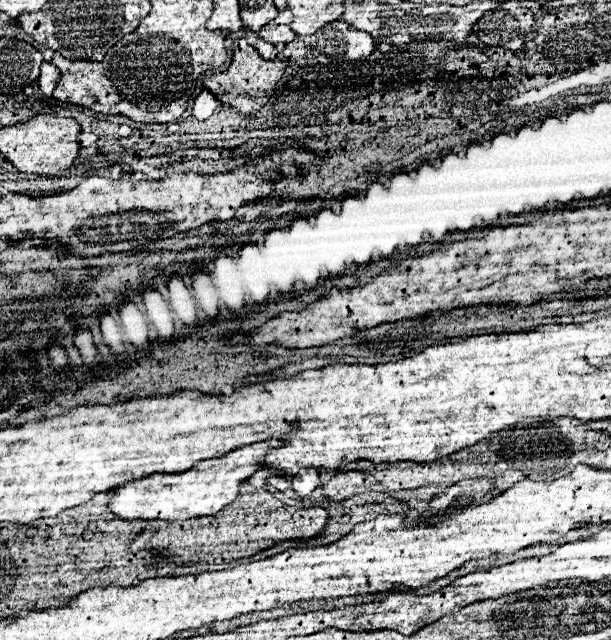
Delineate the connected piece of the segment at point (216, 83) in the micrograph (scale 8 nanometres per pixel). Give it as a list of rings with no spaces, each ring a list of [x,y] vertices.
[[[238,38],[234,44],[232,44],[232,62],[230,66],[220,72],[220,74],[210,74],[210,76],[204,76],[204,86],[214,92],[214,96],[222,102],[222,104],[228,104],[232,108],[236,108],[238,112],[242,114],[250,114],[258,108],[262,108],[272,92],[274,92],[274,86],[276,82],[282,78],[284,74],[284,68],[286,68],[286,62],[282,60],[264,60],[254,46],[250,46],[246,42],[246,38]]]

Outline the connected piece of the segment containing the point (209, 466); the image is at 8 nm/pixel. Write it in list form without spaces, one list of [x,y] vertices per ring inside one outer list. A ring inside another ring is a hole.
[[[278,440],[258,442],[252,446],[238,448],[234,452],[228,452],[226,456],[202,460],[202,464],[194,464],[188,472],[182,474],[152,474],[142,480],[134,480],[130,484],[124,484],[122,488],[114,490],[114,496],[108,504],[110,512],[122,520],[188,520],[198,516],[214,516],[218,514],[226,504],[234,502],[238,496],[240,486],[258,470],[262,468],[262,458],[266,450],[282,446]]]

